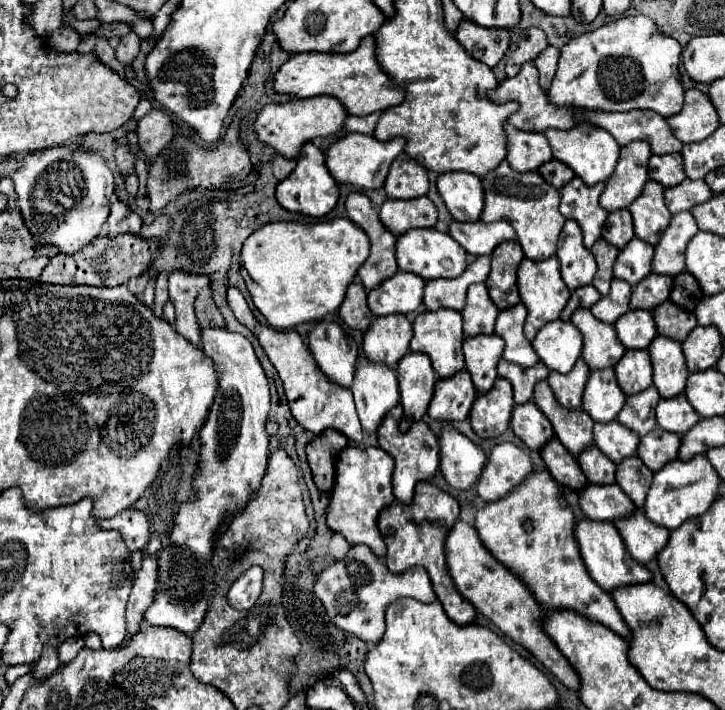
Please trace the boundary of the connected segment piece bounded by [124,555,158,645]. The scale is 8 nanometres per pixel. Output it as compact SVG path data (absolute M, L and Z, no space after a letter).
M148 555L148 557L142 557L140 569L134 573L132 593L130 593L130 605L126 607L126 621L128 621L126 631L128 633L126 633L124 645L128 643L128 639L134 633L138 633L142 617L144 617L144 611L152 603L152 597L156 593L156 567L158 567L158 559Z

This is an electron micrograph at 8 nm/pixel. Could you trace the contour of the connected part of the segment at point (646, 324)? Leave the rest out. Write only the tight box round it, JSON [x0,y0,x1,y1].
[614,311,656,349]

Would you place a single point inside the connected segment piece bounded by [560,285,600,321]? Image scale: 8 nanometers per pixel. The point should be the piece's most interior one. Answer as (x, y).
(583, 298)

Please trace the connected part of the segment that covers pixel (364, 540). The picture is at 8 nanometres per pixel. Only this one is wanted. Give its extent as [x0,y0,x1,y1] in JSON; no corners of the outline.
[326,447,394,557]

